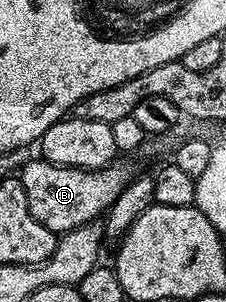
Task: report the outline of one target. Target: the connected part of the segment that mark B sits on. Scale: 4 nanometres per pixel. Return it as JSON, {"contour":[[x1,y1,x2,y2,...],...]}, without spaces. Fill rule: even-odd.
{"contour":[[33,157,18,171,20,182,26,188,26,204,30,204,30,216,57,236,78,228,87,222,95,222,107,214,108,209,118,200,118,196,134,177,134,171,124,160,117,160,101,170,66,168,50,164,44,158]]}

